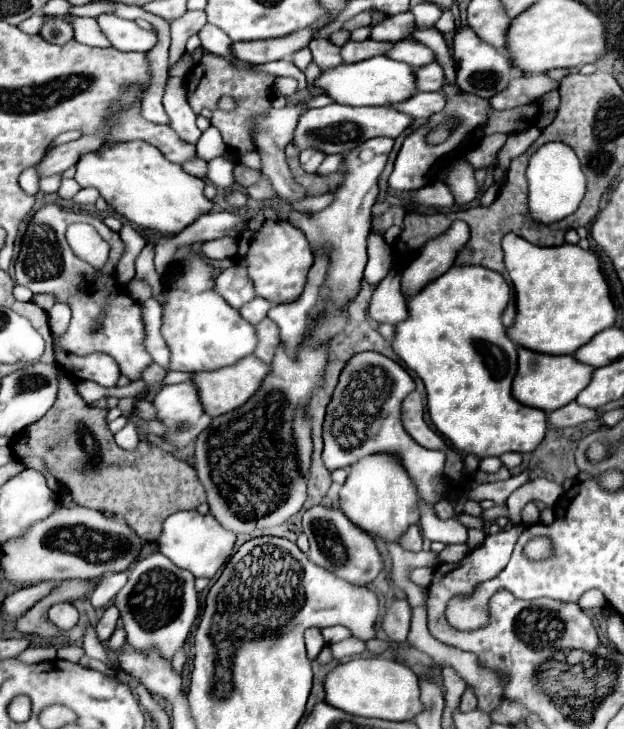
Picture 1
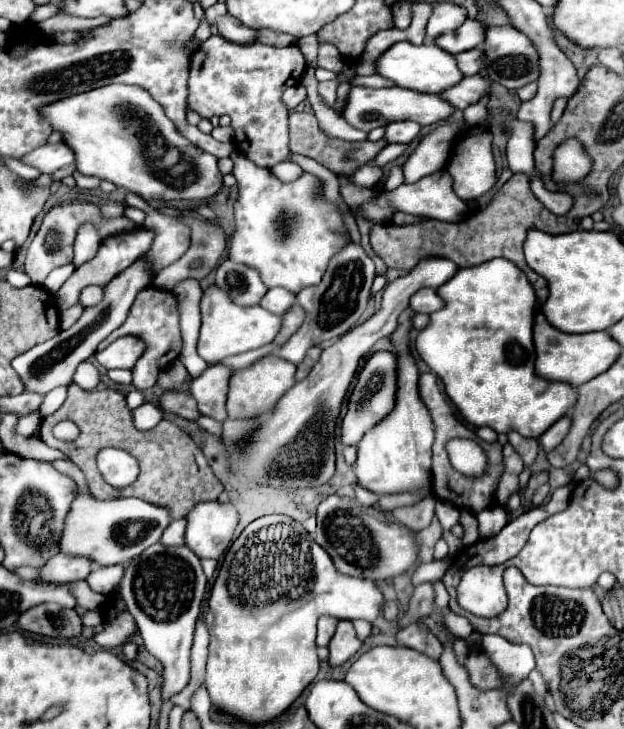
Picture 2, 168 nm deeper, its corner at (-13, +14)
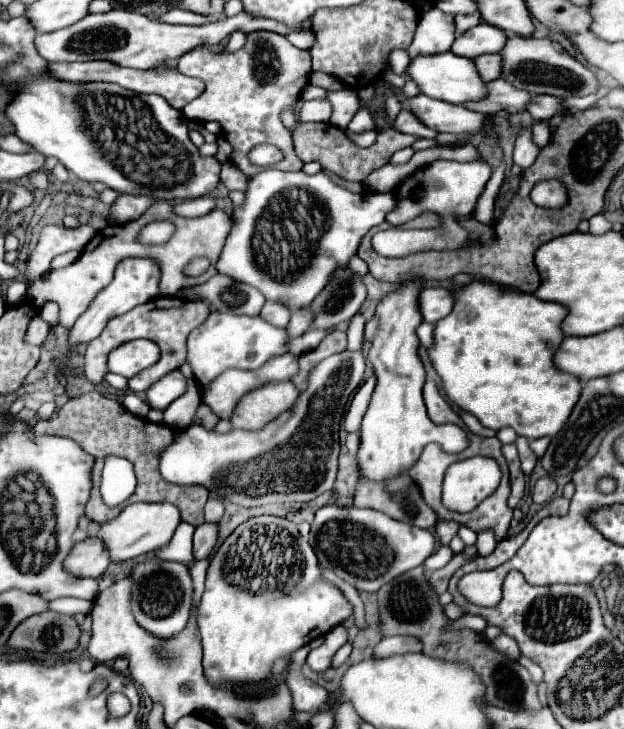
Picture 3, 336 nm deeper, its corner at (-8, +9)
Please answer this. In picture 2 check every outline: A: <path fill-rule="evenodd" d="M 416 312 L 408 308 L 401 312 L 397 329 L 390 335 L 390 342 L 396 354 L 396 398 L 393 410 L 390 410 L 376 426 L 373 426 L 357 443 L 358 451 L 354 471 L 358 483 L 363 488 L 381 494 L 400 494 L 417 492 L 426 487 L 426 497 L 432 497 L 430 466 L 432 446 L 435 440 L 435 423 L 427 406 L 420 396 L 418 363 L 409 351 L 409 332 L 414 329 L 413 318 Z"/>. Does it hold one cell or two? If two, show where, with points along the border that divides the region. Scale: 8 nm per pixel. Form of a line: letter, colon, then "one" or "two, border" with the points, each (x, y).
A: one

